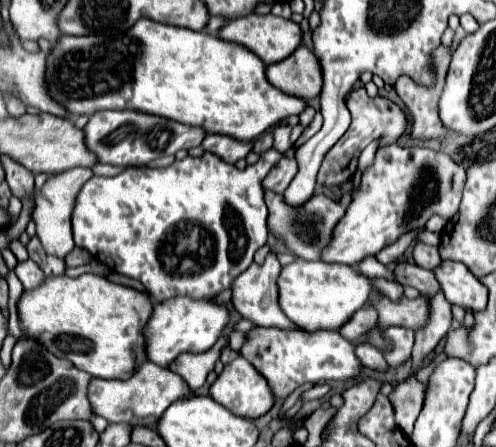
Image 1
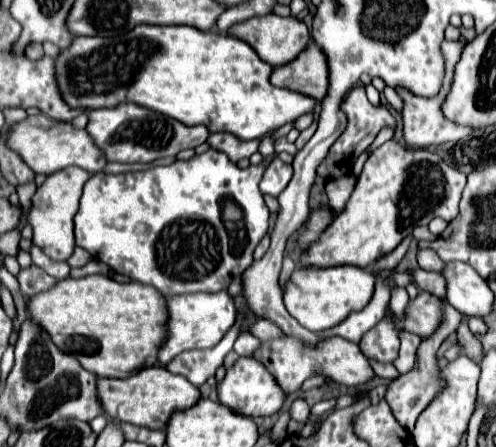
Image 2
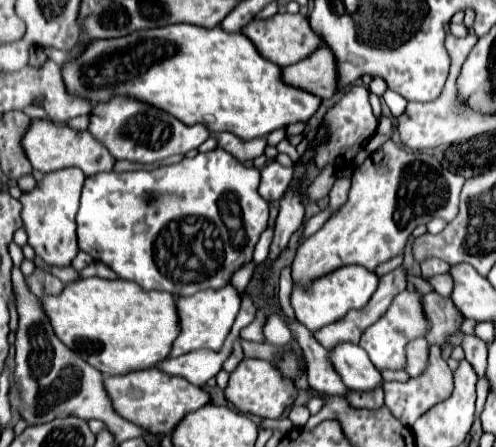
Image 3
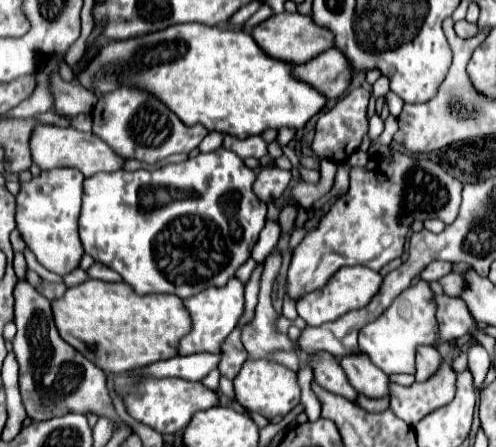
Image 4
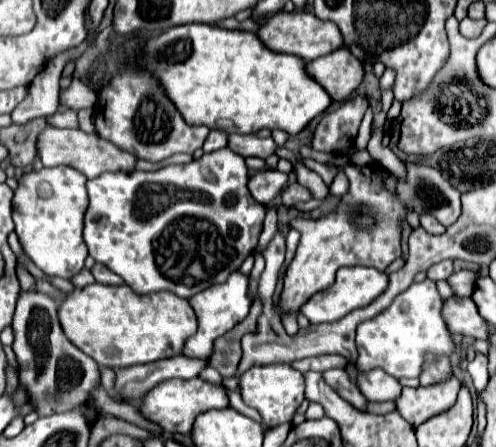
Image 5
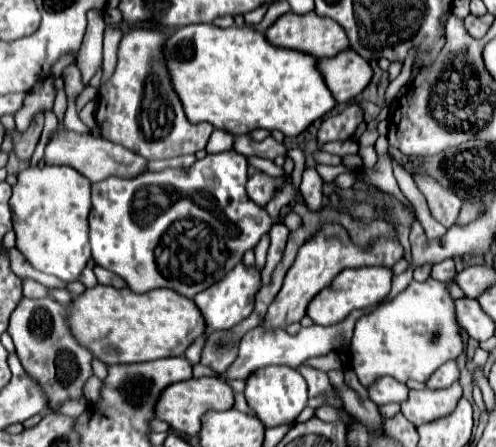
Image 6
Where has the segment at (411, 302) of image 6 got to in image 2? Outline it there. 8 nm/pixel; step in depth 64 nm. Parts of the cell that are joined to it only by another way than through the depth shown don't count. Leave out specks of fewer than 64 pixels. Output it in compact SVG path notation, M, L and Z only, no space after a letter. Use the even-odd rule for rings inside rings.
M396 286L396 288L392 288L392 296L390 296L390 306L388 306L388 310L390 310L392 314L396 314L396 316L402 316L402 314L404 314L404 308L408 306L408 302L410 302L410 298L408 298L406 290L400 288L400 286ZM384 318L362 336L360 350L368 358L374 358L380 362L392 362L398 356L398 348L400 348L398 332L400 328L392 324L388 318Z

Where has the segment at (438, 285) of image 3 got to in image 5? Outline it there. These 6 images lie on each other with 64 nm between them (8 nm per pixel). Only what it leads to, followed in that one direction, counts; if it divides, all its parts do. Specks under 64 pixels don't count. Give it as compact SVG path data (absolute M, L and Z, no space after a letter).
M460 270L460 272L454 272L446 282L450 284L454 296L472 296L474 292L474 284L476 284L476 278L480 278L478 272L468 272L468 270Z

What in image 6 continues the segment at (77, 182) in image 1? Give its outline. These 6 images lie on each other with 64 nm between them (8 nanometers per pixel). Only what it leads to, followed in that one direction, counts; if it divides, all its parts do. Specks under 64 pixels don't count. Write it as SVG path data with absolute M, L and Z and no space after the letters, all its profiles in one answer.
M70 166L26 168L18 174L18 182L10 200L16 248L28 262L64 282L74 282L90 260L88 214L90 214L90 182Z

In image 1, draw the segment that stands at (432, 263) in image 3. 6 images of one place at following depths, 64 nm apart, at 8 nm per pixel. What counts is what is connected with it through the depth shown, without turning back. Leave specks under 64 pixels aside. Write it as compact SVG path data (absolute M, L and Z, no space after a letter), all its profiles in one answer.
M418 240L414 246L414 262L426 270L434 270L442 260L440 260L436 246L428 246Z

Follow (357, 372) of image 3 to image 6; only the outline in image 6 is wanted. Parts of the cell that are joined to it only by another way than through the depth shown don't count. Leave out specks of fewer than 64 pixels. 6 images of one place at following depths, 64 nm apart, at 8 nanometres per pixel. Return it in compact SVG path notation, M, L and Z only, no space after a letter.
M382 376L380 380L376 380L376 384L370 384L366 390L368 398L378 406L388 402L404 402L408 398L408 386L398 380L392 380L390 376Z

